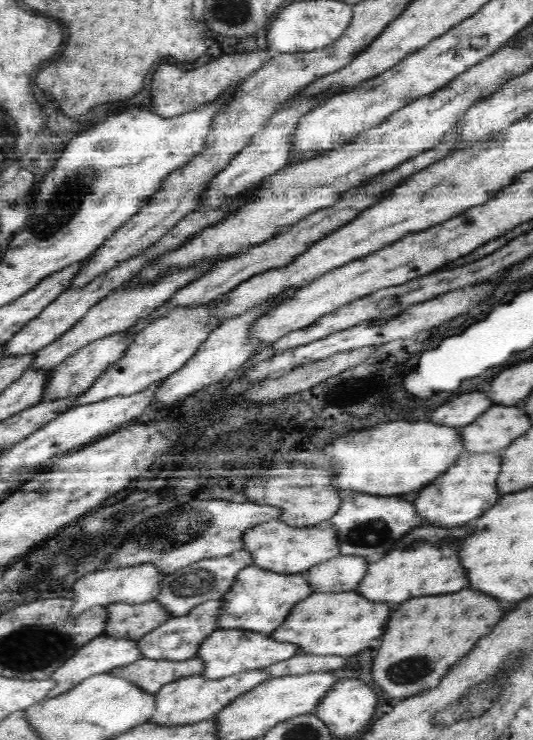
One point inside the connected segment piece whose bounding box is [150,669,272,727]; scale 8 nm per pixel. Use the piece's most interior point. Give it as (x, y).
(194, 699)

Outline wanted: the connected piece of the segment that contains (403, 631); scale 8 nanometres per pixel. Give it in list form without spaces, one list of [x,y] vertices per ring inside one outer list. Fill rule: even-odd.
[[[462,590],[450,596],[426,596],[422,600],[410,600],[410,604],[402,604],[396,612],[392,612],[388,620],[388,628],[382,636],[382,644],[378,652],[373,654],[371,673],[374,682],[392,698],[414,696],[414,692],[422,692],[422,688],[430,688],[430,684],[438,684],[442,676],[466,654],[474,644],[490,632],[490,628],[498,622],[502,610],[496,600],[486,600],[486,596],[478,596],[478,592]]]

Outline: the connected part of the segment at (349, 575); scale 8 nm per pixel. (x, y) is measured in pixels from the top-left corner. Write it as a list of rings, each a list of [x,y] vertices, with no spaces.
[[[338,555],[312,566],[301,576],[314,592],[348,592],[356,590],[367,566],[366,558]]]

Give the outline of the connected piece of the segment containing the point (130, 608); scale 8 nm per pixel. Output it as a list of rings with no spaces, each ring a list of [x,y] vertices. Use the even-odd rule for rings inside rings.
[[[154,600],[142,604],[117,602],[106,606],[104,634],[137,641],[172,615]]]

